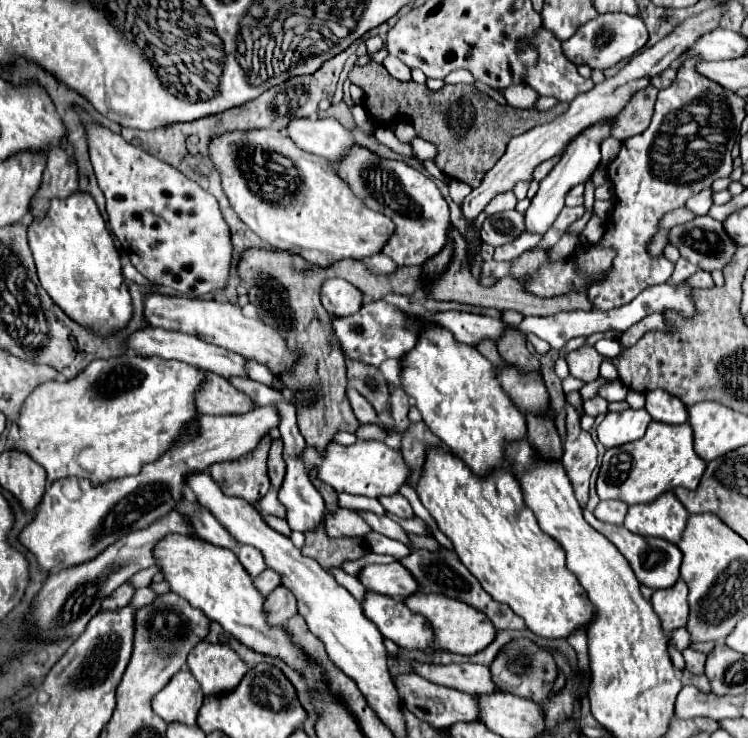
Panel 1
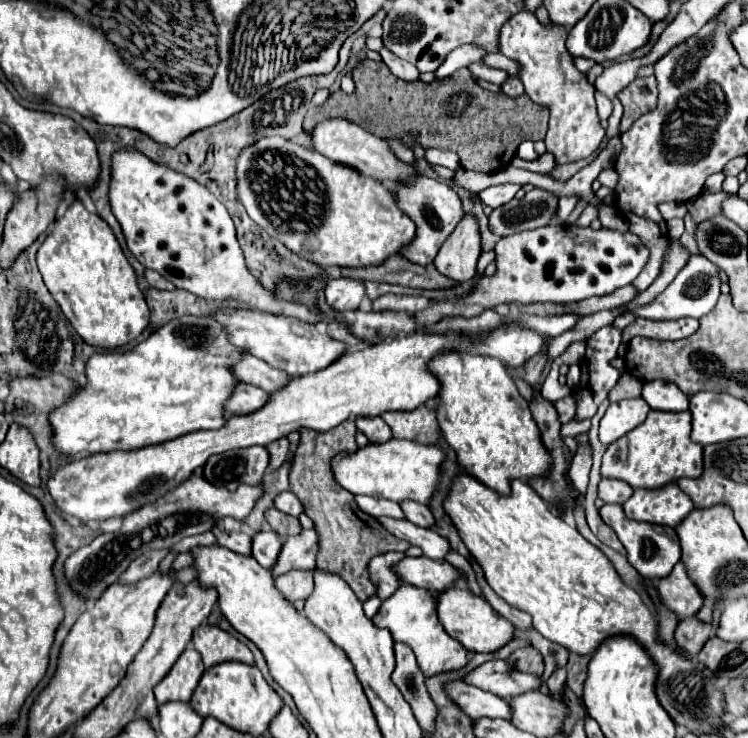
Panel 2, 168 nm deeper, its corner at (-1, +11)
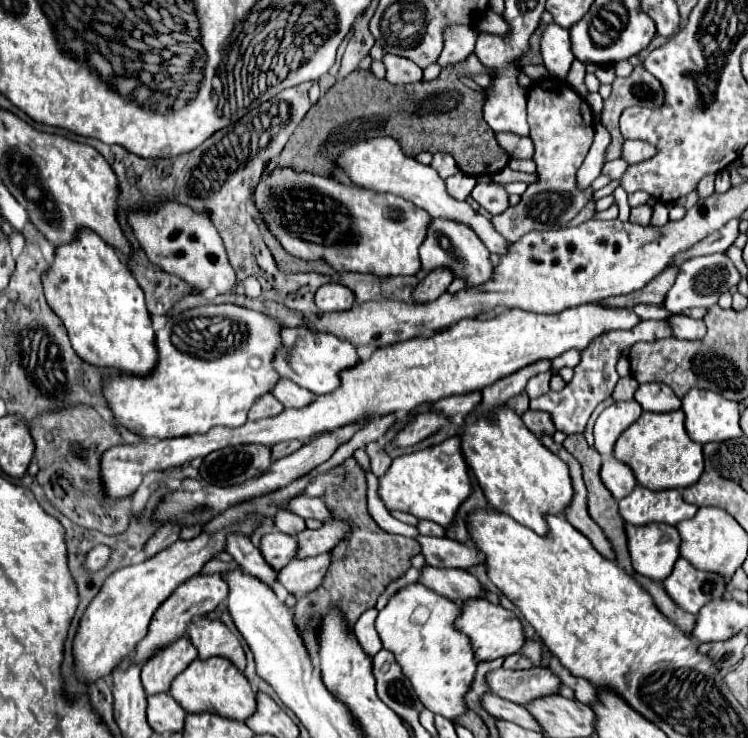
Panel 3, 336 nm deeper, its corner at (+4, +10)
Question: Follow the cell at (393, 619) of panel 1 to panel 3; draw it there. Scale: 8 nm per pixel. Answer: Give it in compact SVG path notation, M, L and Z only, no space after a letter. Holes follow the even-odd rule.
M413 583L405 589L399 589L379 611L375 621L375 629L383 647L395 655L423 705L431 713L443 715L449 721L465 713L463 695L469 691L477 669L469 639L463 633L457 633L453 627L457 615L457 603L437 595L421 583Z

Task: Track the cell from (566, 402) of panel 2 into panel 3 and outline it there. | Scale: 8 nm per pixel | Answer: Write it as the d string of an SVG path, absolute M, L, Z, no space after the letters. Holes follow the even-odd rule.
M529 409L529 411L525 411L523 421L537 437L541 437L541 433L549 433L549 435L555 433L555 425L553 425L553 419L549 417L549 413Z

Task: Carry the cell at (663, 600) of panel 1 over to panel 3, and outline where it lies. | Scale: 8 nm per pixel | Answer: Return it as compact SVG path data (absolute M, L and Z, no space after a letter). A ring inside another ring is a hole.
M679 559L673 573L663 581L663 589L681 609L697 615L705 603L723 597L725 579L717 573L695 569L689 561Z

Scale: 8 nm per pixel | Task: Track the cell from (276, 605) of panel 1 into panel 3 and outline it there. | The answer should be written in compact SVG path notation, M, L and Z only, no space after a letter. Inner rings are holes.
M323 553L317 557L307 557L307 559L293 559L289 565L285 565L277 581L295 597L301 597L309 591L313 591L317 585L321 585L321 579L327 573L331 555Z

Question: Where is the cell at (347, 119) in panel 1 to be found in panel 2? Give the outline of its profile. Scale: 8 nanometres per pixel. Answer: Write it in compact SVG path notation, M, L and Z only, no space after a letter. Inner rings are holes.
M364 60L364 64L352 70L352 80L356 84L354 94L346 94L341 89L330 94L327 101L318 106L317 114L312 116L312 120L306 118L306 132L310 132L318 122L326 118L344 118L374 132L374 120L370 120L370 116L378 116L378 136L382 138L400 140L408 148L414 148L414 144L418 144L424 150L452 150L460 156L464 170L496 172L500 168L500 144L502 168L506 168L512 162L520 142L544 140L544 134L548 130L546 108L534 104L526 94L510 98L502 92L494 94L490 90L484 90L476 84L466 68L454 72L448 78L424 84L422 80L398 80L384 64Z

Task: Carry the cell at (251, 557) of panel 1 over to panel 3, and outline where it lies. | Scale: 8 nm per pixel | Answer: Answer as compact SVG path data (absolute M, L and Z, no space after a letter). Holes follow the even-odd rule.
M269 533L261 537L261 555L265 557L265 561L279 571L281 567L285 567L293 557L295 557L295 549L297 549L297 539L285 533Z

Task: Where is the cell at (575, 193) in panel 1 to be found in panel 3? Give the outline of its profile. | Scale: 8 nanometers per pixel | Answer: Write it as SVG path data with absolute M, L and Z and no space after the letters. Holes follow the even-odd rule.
M625 141L623 143L623 151L621 151L621 159L625 159L629 165L631 163L639 163L643 159L649 159L655 155L655 147L647 145L643 141Z

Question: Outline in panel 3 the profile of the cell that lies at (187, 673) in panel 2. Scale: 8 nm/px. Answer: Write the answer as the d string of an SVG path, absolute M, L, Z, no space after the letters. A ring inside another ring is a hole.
M181 637L173 645L159 651L141 667L141 681L147 695L167 693L173 679L183 673L197 659L197 649L189 637Z

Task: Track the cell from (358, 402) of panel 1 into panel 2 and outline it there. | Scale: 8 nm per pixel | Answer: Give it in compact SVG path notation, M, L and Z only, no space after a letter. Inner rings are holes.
M382 418L376 420L356 420L356 430L362 432L370 442L374 444L384 444L392 438L392 432L388 424Z

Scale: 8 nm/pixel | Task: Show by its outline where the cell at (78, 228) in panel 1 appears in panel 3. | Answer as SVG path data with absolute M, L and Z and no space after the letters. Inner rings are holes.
M81 229L81 237L77 237L77 241L71 241L69 245L61 245L61 249L55 249L55 261L43 273L41 283L49 307L61 317L69 333L71 345L83 361L99 367L115 367L123 373L133 375L147 375L153 369L153 365L157 363L157 351L153 343L155 331L145 307L143 289L139 287L127 265L121 261L113 245L105 245L105 241L97 237L97 233Z

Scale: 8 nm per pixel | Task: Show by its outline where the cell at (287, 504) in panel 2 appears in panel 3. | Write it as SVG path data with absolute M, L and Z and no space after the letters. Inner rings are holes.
M299 495L299 497L293 497L287 505L285 505L285 511L289 513L295 513L303 519L307 517L313 517L313 519L319 519L319 521L329 521L331 519L331 513L329 509L325 507L325 503L317 497L305 497L305 495Z

